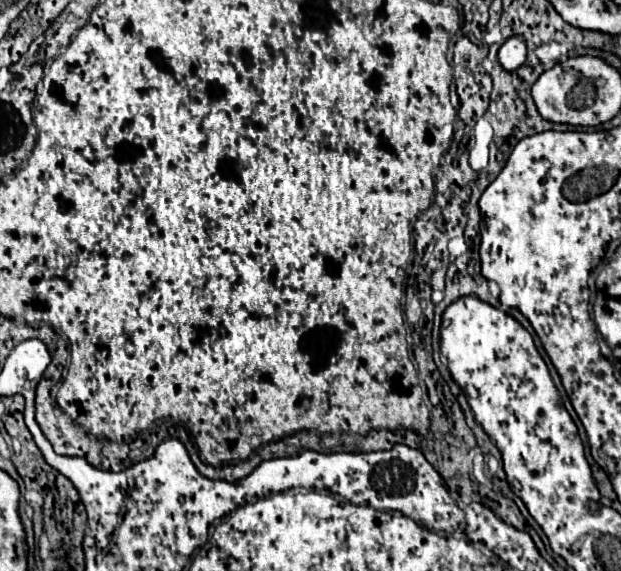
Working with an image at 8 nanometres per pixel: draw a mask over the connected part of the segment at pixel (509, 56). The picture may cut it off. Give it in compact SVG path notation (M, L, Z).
M509 38L499 48L499 64L507 72L513 72L513 70L521 68L523 62L525 62L525 56L527 56L527 46L519 38Z

